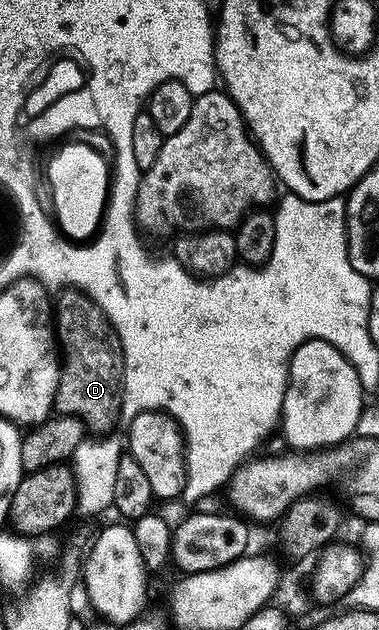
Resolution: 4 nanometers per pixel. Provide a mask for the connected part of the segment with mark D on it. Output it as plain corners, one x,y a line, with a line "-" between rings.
68,291
60,296
54,301
54,332
64,362
55,408
61,414
79,418
89,434
111,434
120,413
123,379
123,349
118,335
91,297
79,291

